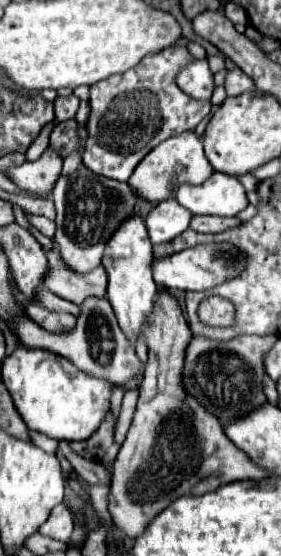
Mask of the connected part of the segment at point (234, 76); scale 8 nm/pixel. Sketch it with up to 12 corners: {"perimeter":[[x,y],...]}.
{"perimeter":[[241,69],[225,79],[227,95],[255,93],[255,83]]}

